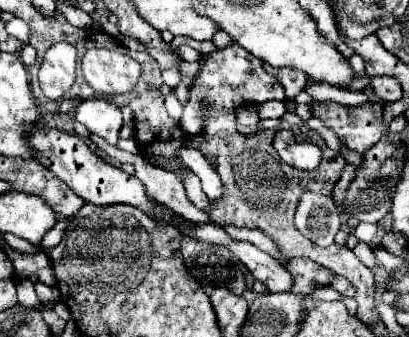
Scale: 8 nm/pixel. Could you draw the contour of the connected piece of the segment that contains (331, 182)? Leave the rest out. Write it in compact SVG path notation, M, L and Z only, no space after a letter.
M203 105L203 139L199 141L197 149L213 161L213 169L217 171L223 197L211 203L205 213L221 225L235 225L247 229L259 229L267 237L271 237L277 245L277 251L283 257L309 257L313 261L321 261L321 249L309 247L309 241L295 229L293 213L295 207L305 191L315 191L323 195L331 195L337 183L337 177L345 165L345 159L333 153L323 141L319 147L323 151L323 159L317 169L301 171L289 167L281 161L281 157L273 149L273 131L261 131L259 135L243 135L237 131L235 111L215 105Z

